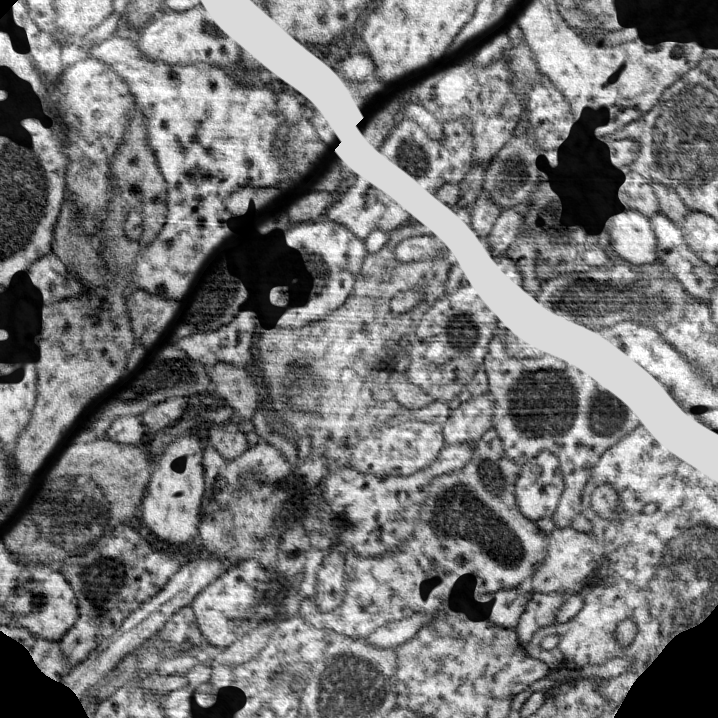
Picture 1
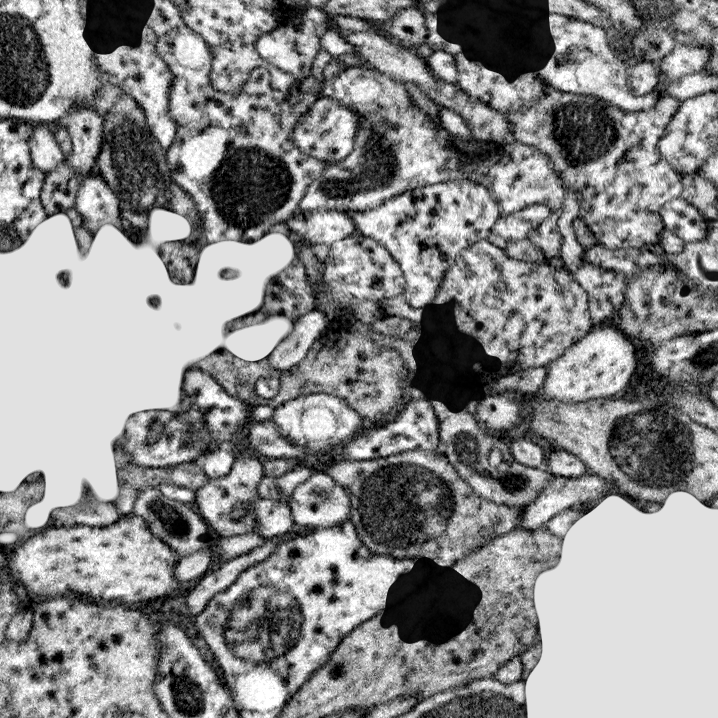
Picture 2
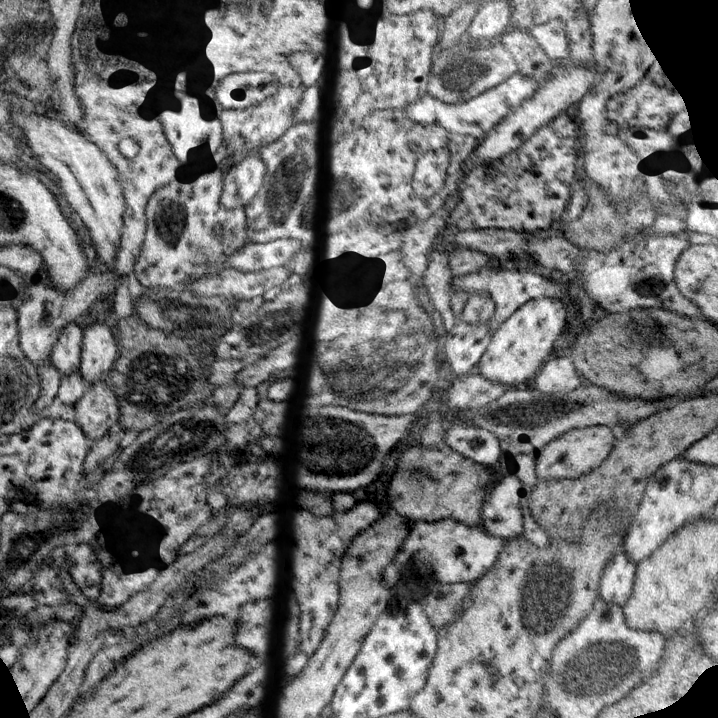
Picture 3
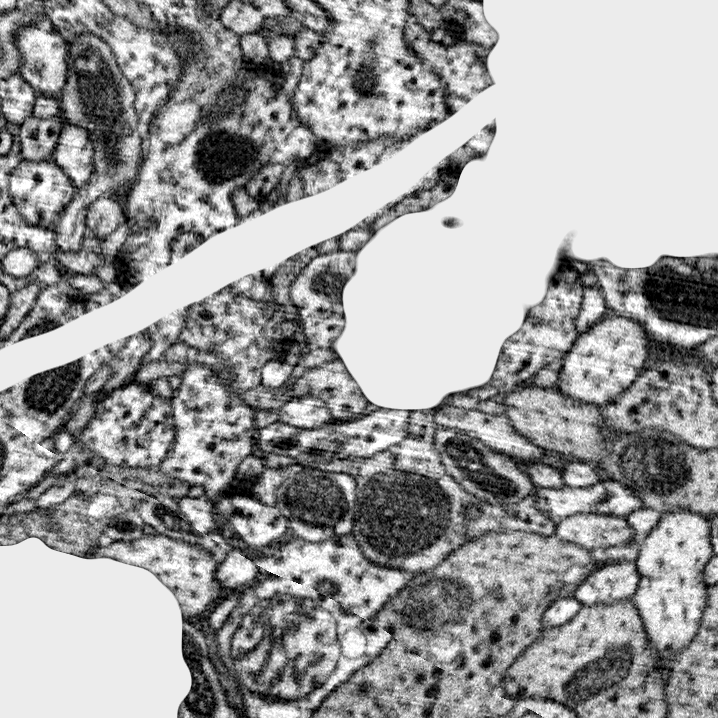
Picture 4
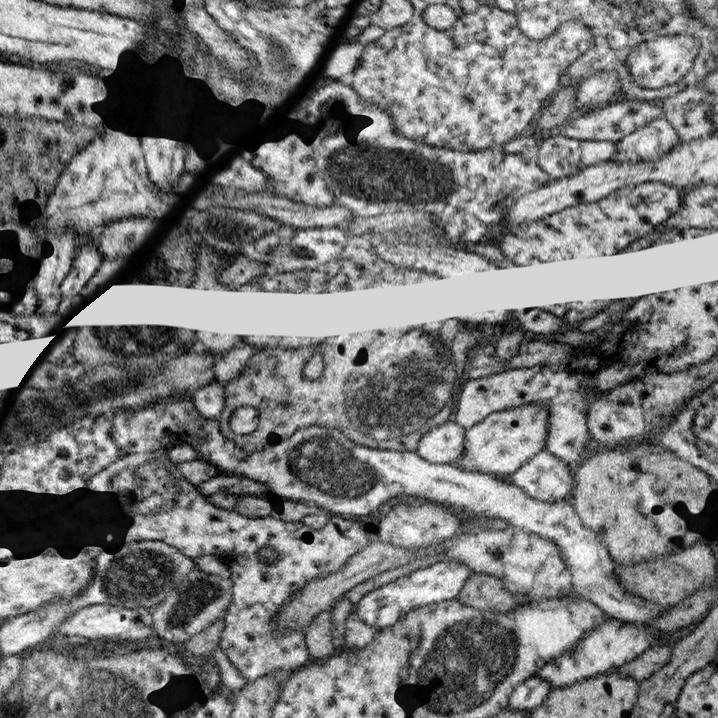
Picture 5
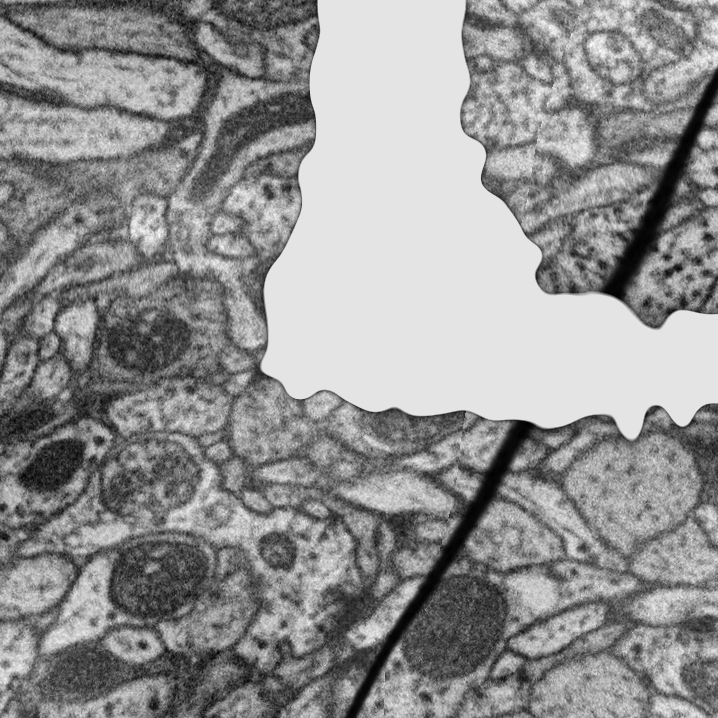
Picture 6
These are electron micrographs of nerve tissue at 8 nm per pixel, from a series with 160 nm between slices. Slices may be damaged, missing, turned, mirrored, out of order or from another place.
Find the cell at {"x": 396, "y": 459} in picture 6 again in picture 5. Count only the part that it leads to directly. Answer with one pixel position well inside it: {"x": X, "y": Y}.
{"x": 444, "y": 444}

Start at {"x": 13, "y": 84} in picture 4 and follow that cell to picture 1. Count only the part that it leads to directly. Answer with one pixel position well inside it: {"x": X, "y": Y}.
{"x": 707, "y": 238}

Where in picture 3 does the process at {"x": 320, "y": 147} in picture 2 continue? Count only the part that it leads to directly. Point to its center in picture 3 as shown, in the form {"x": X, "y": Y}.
{"x": 242, "y": 181}

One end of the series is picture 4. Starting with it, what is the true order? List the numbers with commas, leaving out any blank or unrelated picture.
4, 2, 1, 3, 5, 6

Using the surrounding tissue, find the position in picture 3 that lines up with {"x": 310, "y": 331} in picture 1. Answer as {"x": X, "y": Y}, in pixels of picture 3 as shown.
{"x": 334, "y": 398}

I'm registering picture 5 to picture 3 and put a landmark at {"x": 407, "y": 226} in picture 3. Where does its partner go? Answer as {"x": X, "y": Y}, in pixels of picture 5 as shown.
{"x": 461, "y": 237}

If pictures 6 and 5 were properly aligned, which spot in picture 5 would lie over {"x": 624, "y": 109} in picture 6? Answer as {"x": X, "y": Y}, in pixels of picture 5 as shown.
{"x": 595, "y": 90}

